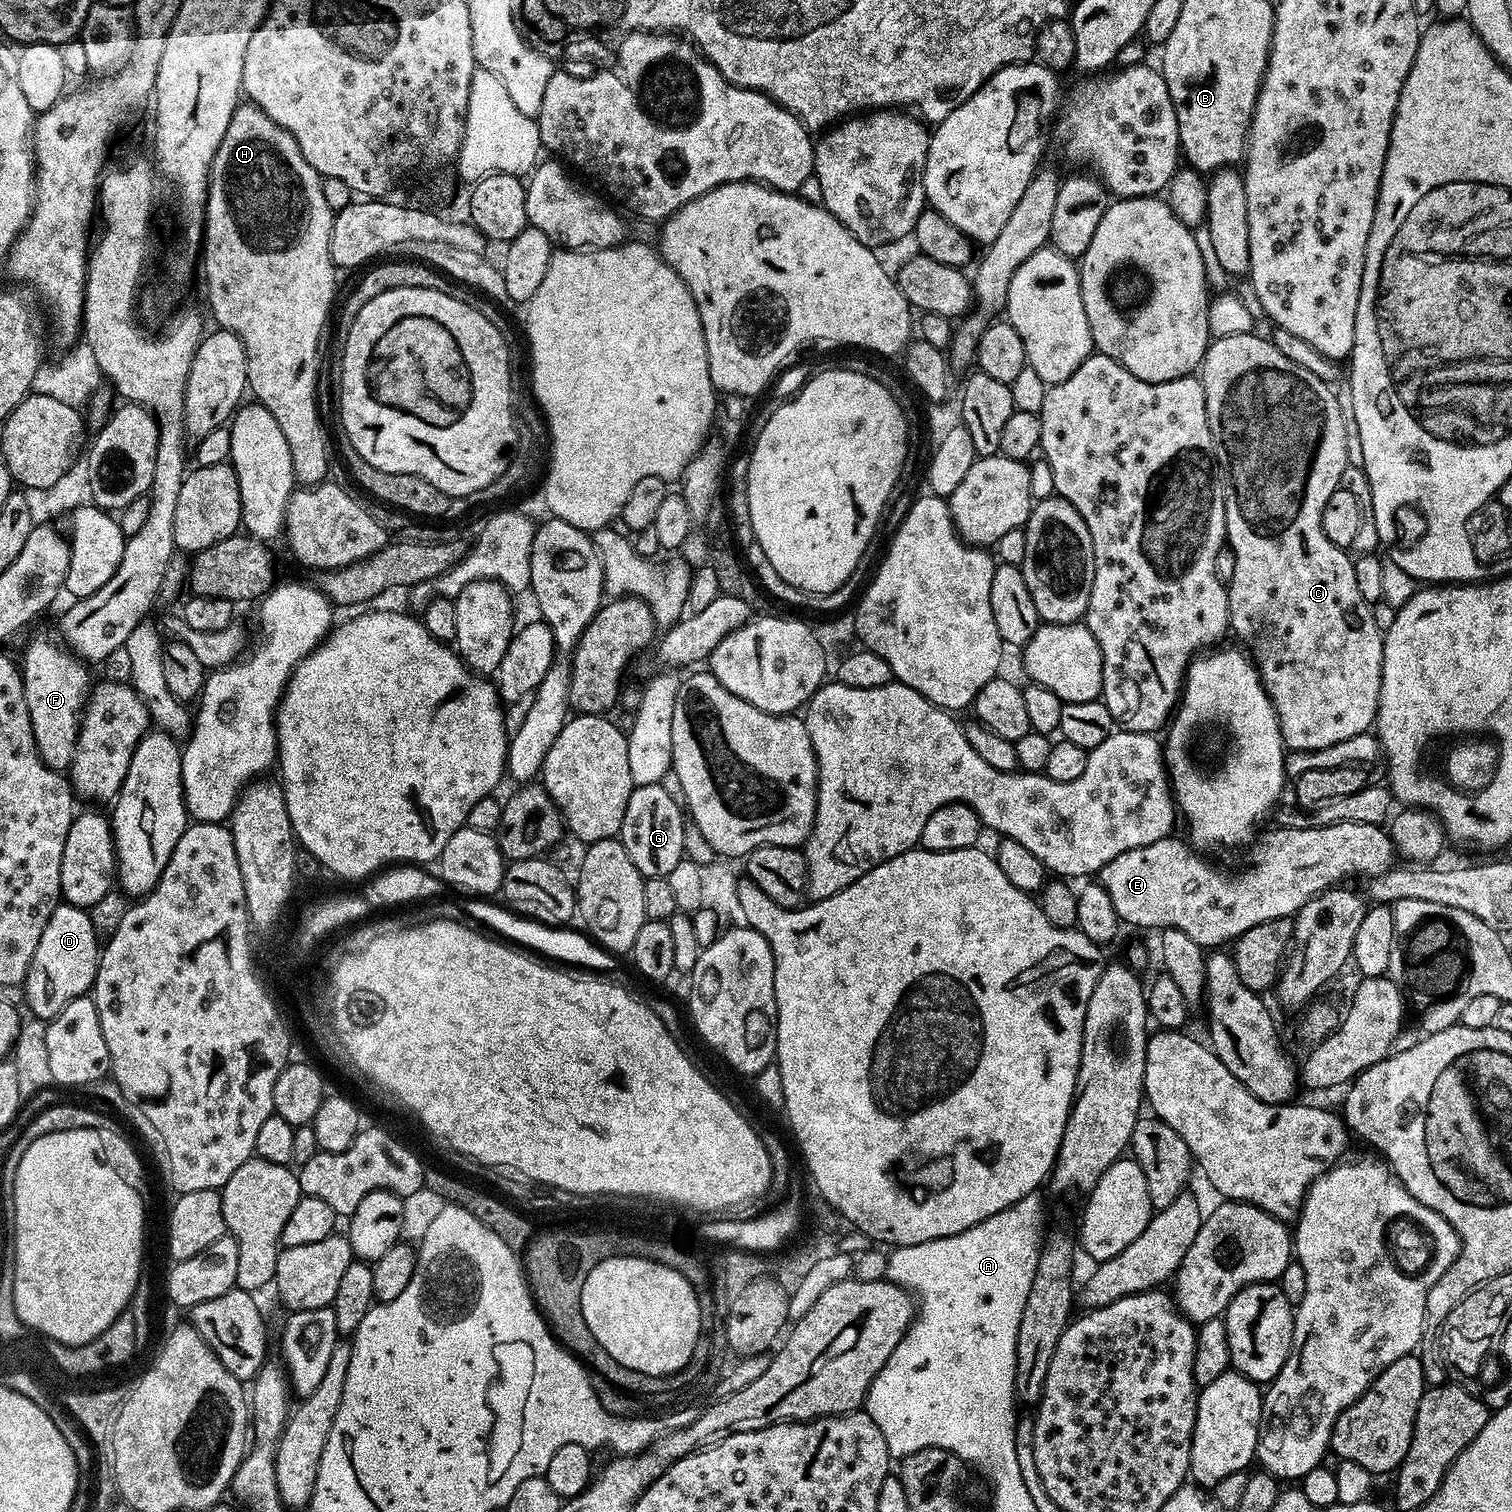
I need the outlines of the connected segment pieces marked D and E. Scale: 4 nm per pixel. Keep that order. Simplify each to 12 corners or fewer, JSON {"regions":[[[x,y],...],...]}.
{"regions":[[[57,904],[22,985],[41,1022],[89,995],[102,944],[89,913]],[[1381,825],[1283,827],[1237,876],[1183,839],[1098,873],[1125,925],[1216,950],[1393,867]]]}

